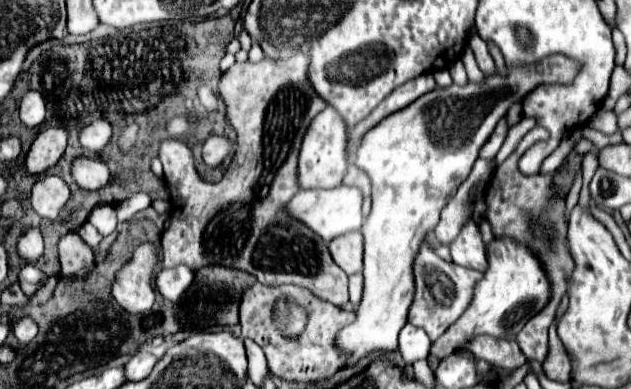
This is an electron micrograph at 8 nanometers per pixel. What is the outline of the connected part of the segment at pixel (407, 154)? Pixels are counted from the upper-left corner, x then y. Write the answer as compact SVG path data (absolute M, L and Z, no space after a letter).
M551 55L545 57L543 61L531 65L531 67L521 67L521 69L509 69L507 77L501 77L499 73L487 75L485 83L475 85L467 83L463 87L451 85L445 89L433 89L407 107L387 115L383 121L379 121L373 129L369 129L361 145L357 149L355 165L365 171L371 179L373 185L373 209L363 225L363 237L365 237L365 259L363 259L363 277L365 277L365 287L363 287L363 299L357 307L357 319L343 327L337 337L335 345L347 353L345 367L353 367L359 363L359 359L373 355L373 353L393 353L397 351L397 335L407 323L407 311L413 301L415 285L413 285L413 259L419 251L419 245L423 237L435 229L439 223L441 209L449 203L453 197L453 191L467 179L479 149L483 143L489 139L493 133L497 121L505 117L509 105L517 99L523 99L531 89L535 89L539 83L569 83L579 71L579 65L563 55Z

